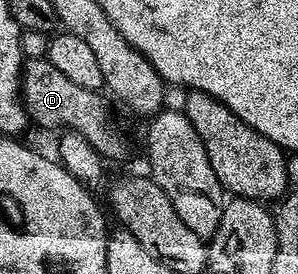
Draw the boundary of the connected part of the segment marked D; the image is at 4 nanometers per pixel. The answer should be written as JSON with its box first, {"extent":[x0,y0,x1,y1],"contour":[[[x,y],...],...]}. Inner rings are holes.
{"extent":[21,56,127,159],"contour":[[[46,56],[24,60],[21,96],[28,118],[34,124],[36,121],[41,128],[55,129],[58,125],[64,125],[64,130],[80,133],[104,159],[126,155],[127,141],[123,138],[118,123],[111,118],[111,109],[107,106],[108,98],[102,92],[77,87],[77,83],[65,79],[65,75],[61,75],[61,71],[57,71],[57,67],[53,67]]]}

